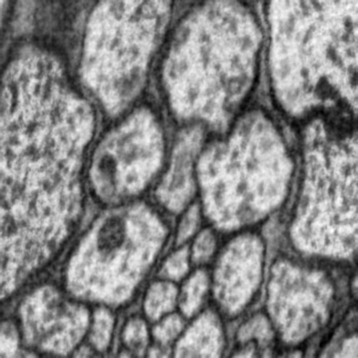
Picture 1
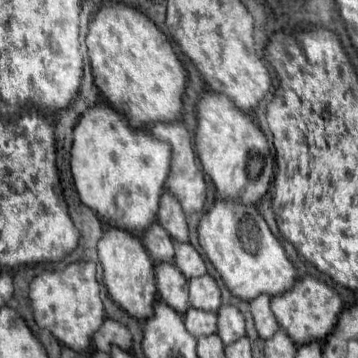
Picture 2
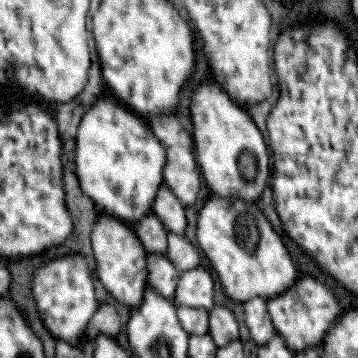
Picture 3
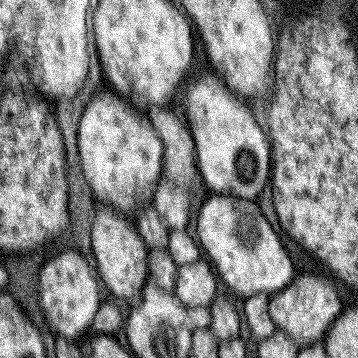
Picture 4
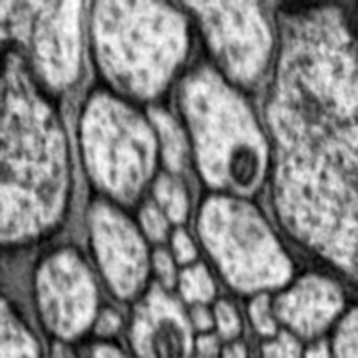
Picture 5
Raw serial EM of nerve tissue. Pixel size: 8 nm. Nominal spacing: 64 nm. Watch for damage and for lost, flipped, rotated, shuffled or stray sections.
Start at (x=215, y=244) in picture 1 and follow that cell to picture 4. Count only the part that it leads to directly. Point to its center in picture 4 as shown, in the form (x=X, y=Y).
(x=155, y=235)

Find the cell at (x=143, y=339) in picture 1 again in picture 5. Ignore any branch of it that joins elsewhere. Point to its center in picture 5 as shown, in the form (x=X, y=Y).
(x=227, y=317)

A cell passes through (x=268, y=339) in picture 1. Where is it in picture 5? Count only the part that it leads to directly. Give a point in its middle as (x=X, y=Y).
(x=108, y=323)

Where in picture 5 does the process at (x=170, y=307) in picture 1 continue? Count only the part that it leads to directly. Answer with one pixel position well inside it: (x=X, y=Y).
(x=194, y=282)

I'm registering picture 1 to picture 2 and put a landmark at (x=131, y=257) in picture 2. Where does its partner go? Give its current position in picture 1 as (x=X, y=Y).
(x=232, y=251)

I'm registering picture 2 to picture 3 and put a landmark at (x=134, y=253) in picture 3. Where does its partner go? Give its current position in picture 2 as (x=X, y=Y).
(x=140, y=258)

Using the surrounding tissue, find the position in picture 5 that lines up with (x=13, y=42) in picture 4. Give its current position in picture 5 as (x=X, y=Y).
(x=9, y=42)

